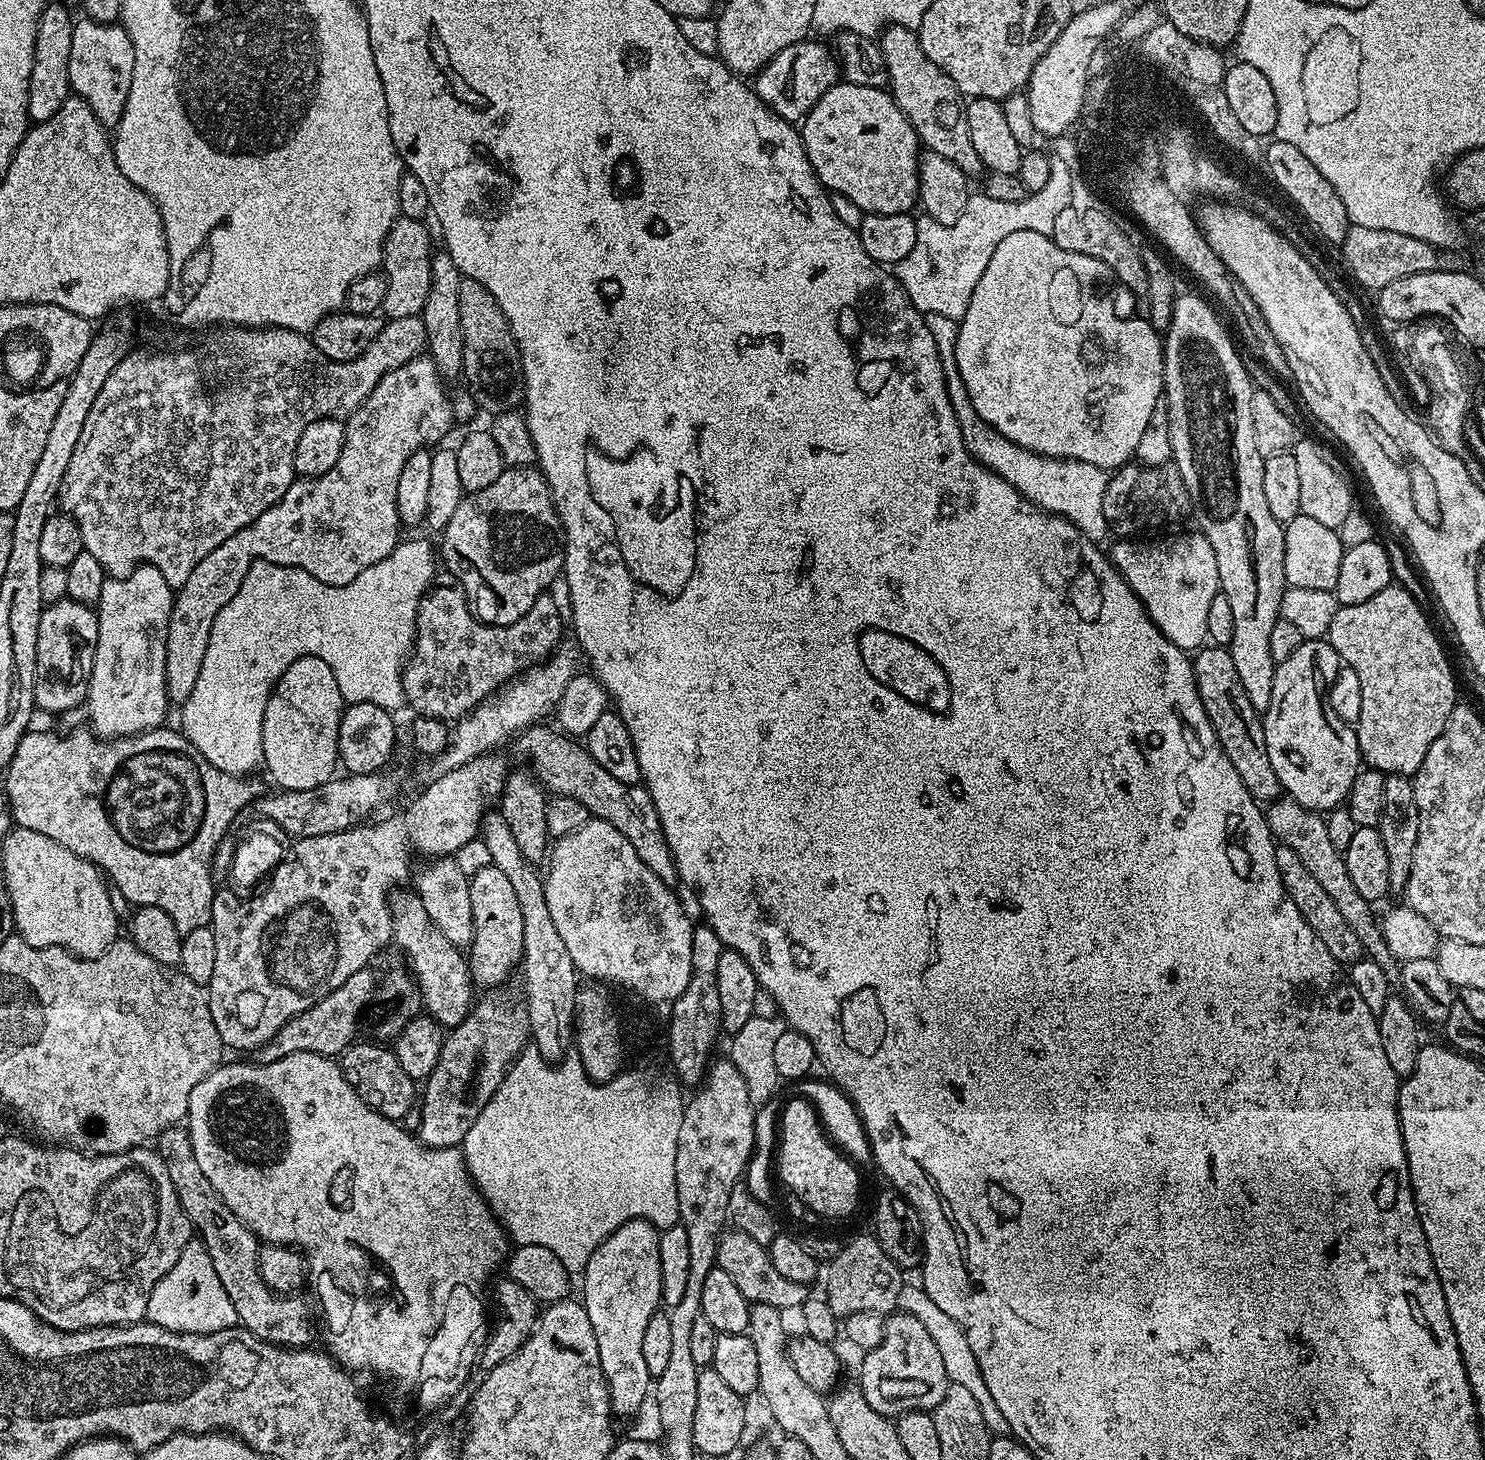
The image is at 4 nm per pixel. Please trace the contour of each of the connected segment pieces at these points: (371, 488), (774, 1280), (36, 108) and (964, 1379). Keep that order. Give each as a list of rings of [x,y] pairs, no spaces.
[[[421,354],[392,370],[370,390],[370,394],[358,405],[344,426],[344,445],[338,462],[321,476],[297,478],[291,489],[270,510],[266,510],[248,528],[238,530],[222,546],[217,546],[190,570],[190,578],[175,593],[170,610],[170,626],[166,634],[166,694],[173,705],[183,706],[194,692],[194,682],[202,671],[202,658],[206,658],[206,646],[210,646],[210,630],[218,610],[238,594],[250,566],[256,560],[265,560],[278,566],[301,568],[318,582],[330,586],[346,586],[374,562],[382,562],[391,554],[401,539],[402,525],[398,518],[398,477],[406,458],[420,448],[441,443],[440,440],[452,428],[452,400],[448,397],[446,381],[434,366],[432,357]]]
[[[735,1230],[725,1231],[716,1246],[716,1263],[722,1270],[726,1270],[726,1274],[730,1274],[730,1279],[738,1286],[738,1290],[742,1290],[742,1294],[751,1305],[761,1304],[781,1310],[798,1310],[809,1298],[809,1285],[790,1282],[790,1278],[778,1274],[778,1270],[774,1270],[774,1262],[770,1262],[767,1247],[754,1242],[750,1234],[742,1234]]]
[[[45,3],[36,31],[34,66],[30,70],[29,121],[41,124],[54,118],[54,114],[58,114],[58,109],[62,107],[62,102],[66,102],[72,92],[70,86],[70,41],[74,38],[73,23],[74,16],[68,13],[66,5]]]
[[[905,1283],[898,1294],[896,1303],[899,1311],[910,1314],[922,1322],[922,1327],[928,1331],[930,1338],[934,1338],[934,1346],[938,1346],[942,1357],[942,1363],[946,1366],[946,1374],[949,1381],[958,1386],[966,1386],[970,1394],[974,1394],[974,1402],[978,1402],[978,1410],[982,1410],[982,1418],[988,1424],[989,1429],[996,1430],[1004,1424],[1002,1414],[998,1406],[994,1406],[994,1398],[990,1398],[990,1390],[986,1390],[986,1382],[982,1382],[982,1374],[978,1370],[978,1362],[974,1362],[974,1350],[970,1350],[970,1342],[966,1342],[966,1334],[954,1318],[950,1318],[939,1306],[926,1294],[926,1290],[919,1284]]]

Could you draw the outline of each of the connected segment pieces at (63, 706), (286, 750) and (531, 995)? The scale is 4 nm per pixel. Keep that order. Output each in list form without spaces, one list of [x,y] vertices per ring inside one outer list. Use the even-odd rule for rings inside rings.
[[[65,598],[55,600],[45,607],[38,622],[38,662],[36,663],[36,685],[34,698],[36,707],[44,712],[68,712],[85,703],[88,698],[90,674],[94,670],[94,654],[98,646],[98,618],[89,605]]]
[[[298,658],[286,674],[278,678],[262,718],[263,767],[268,768],[277,789],[286,792],[314,790],[337,775],[340,758],[338,726],[345,707],[346,701],[334,679],[334,670],[330,670],[322,658]]]
[[[498,814],[485,815],[482,821],[482,839],[486,842],[486,850],[490,850],[492,864],[514,885],[514,895],[518,898],[518,906],[522,906],[522,938],[524,939],[524,959],[522,973],[524,972],[523,999],[528,1005],[527,1031],[532,1031],[531,1043],[540,1051],[540,1057],[549,1062],[559,1062],[569,1055],[574,1044],[574,1021],[576,1018],[576,990],[578,987],[578,973],[574,962],[570,962],[570,953],[562,943],[554,921],[550,918],[550,910],[546,906],[544,882],[537,865],[532,864],[518,850],[518,842],[514,842],[514,834],[510,834],[510,826]]]

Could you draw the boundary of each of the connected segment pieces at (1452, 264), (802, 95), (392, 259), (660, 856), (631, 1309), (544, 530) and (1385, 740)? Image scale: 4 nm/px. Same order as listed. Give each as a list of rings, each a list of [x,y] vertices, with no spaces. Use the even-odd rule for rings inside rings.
[[[1352,224],[1342,245],[1347,275],[1357,280],[1364,288],[1379,290],[1398,282],[1399,278],[1410,278],[1410,274],[1434,272],[1462,272],[1467,267],[1465,256],[1459,249],[1440,249],[1422,239],[1395,233],[1394,230],[1370,230],[1370,226]]]
[[[805,38],[794,42],[794,46],[786,46],[786,50],[774,54],[768,65],[754,77],[754,90],[760,101],[783,120],[803,121],[818,98],[822,98],[822,94],[826,94],[826,90],[841,79],[840,66],[833,49],[812,39]]]
[[[400,216],[392,224],[390,234],[384,243],[384,263],[382,271],[386,282],[386,298],[382,309],[388,320],[420,316],[426,306],[426,296],[430,294],[430,266],[432,265],[432,236],[427,232],[425,221],[411,220]]]
[[[533,726],[524,729],[515,737],[514,745],[522,755],[528,756],[531,771],[537,780],[544,785],[551,795],[575,798],[586,806],[589,817],[605,820],[614,826],[638,850],[638,858],[662,878],[669,886],[677,883],[676,863],[670,854],[670,846],[666,842],[666,834],[662,834],[662,822],[658,818],[658,810],[650,798],[647,788],[633,786],[626,782],[618,782],[618,778],[602,770],[598,762],[588,752],[583,743],[557,730],[555,727]]]
[[[628,1220],[622,1226],[618,1226],[618,1230],[614,1230],[614,1234],[610,1234],[600,1243],[598,1250],[594,1250],[594,1254],[590,1254],[590,1262],[586,1262],[582,1273],[584,1279],[584,1296],[582,1295],[582,1303],[586,1314],[590,1314],[590,1326],[594,1326],[594,1338],[598,1338],[598,1354],[600,1355],[600,1365],[604,1371],[604,1377],[608,1380],[608,1397],[612,1403],[612,1411],[617,1417],[632,1416],[644,1404],[644,1399],[649,1399],[650,1385],[653,1383],[652,1377],[646,1370],[646,1361],[642,1355],[642,1330],[646,1330],[646,1322],[650,1322],[650,1318],[661,1307],[660,1287],[662,1286],[662,1276],[660,1274],[660,1263],[658,1262],[658,1242],[660,1241],[660,1232],[653,1228],[649,1220]]]
[[[539,467],[509,468],[486,490],[464,495],[458,510],[442,530],[438,544],[442,564],[460,579],[459,587],[468,597],[473,616],[482,624],[506,626],[518,622],[537,598],[545,595],[552,583],[557,583],[564,570],[564,524],[552,501],[548,480]]]
[[[1396,587],[1378,590],[1378,594],[1374,594],[1374,598],[1366,598],[1366,602],[1341,604],[1330,622],[1326,639],[1330,646],[1334,646],[1341,661],[1358,674],[1361,716],[1354,727],[1361,761],[1367,767],[1377,768],[1379,772],[1389,776],[1412,778],[1422,766],[1426,750],[1434,746],[1434,738],[1442,734],[1446,718],[1450,718],[1450,710],[1456,708],[1458,697],[1452,664],[1448,661],[1427,614],[1420,609],[1419,602],[1406,589]]]

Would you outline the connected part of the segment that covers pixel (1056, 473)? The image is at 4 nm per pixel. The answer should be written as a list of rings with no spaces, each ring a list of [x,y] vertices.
[[[927,314],[924,324],[930,326],[930,334],[934,334],[934,342],[938,346],[938,354],[944,367],[944,380],[948,384],[948,397],[952,403],[954,418],[958,418],[958,426],[962,430],[962,438],[968,451],[985,468],[992,469],[997,476],[1010,482],[1010,486],[1017,488],[1031,504],[1038,505],[1043,512],[1050,512],[1053,516],[1063,516],[1089,541],[1100,542],[1104,535],[1109,535],[1106,514],[1102,514],[1102,498],[1106,498],[1109,473],[1090,462],[1059,460],[1055,456],[1031,452],[995,432],[974,410],[956,369],[954,349],[958,342],[957,321],[946,318],[943,314]]]

